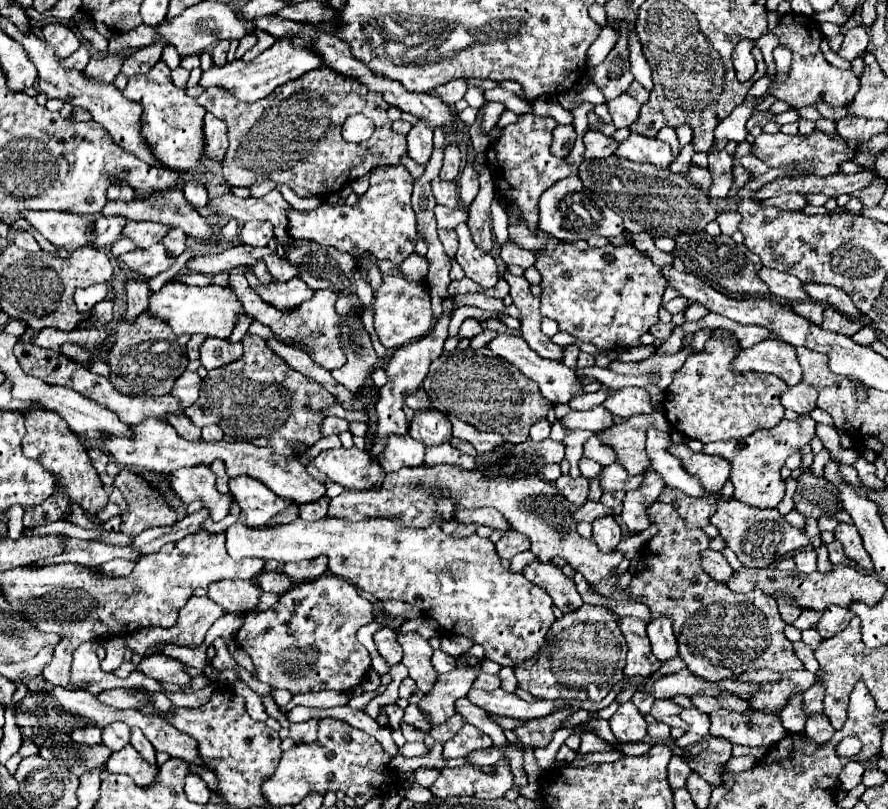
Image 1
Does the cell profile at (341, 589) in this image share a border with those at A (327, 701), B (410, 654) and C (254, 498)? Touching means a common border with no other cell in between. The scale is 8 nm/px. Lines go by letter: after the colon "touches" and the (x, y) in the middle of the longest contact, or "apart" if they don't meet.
A: touches (320, 690)
B: apart
C: apart

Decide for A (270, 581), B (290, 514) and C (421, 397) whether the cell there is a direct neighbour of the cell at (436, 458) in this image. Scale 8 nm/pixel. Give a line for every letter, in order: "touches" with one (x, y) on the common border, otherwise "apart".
A: apart
B: apart
C: apart

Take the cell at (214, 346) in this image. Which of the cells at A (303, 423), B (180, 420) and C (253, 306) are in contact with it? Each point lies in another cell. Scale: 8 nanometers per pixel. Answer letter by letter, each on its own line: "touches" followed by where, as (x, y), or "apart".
A: touches (233, 361)
B: apart
C: apart

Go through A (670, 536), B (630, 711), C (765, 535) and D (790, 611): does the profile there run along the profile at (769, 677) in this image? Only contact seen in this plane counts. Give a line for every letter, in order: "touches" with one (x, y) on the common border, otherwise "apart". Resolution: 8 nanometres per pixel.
A: touches (770, 669)
B: apart
C: apart
D: apart

